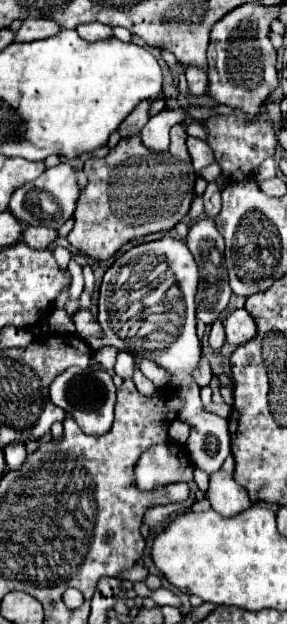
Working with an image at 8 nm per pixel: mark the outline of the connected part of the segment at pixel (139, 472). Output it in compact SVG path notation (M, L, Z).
M159 443L149 447L135 465L135 485L143 491L155 491L171 483L187 483L191 495L197 491L193 483L193 465L179 443Z

